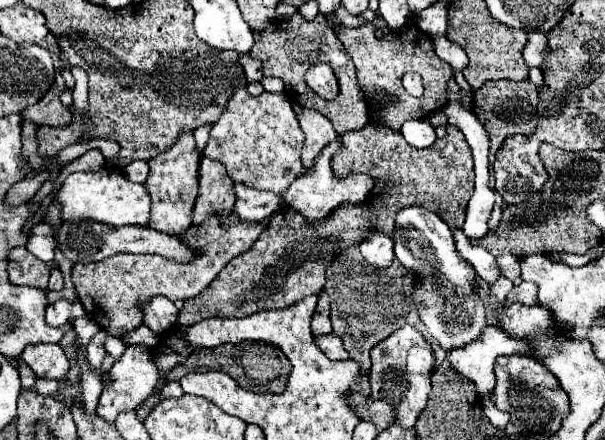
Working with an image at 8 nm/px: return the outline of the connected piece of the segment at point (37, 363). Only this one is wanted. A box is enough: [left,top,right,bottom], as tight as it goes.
[20,344,68,380]

